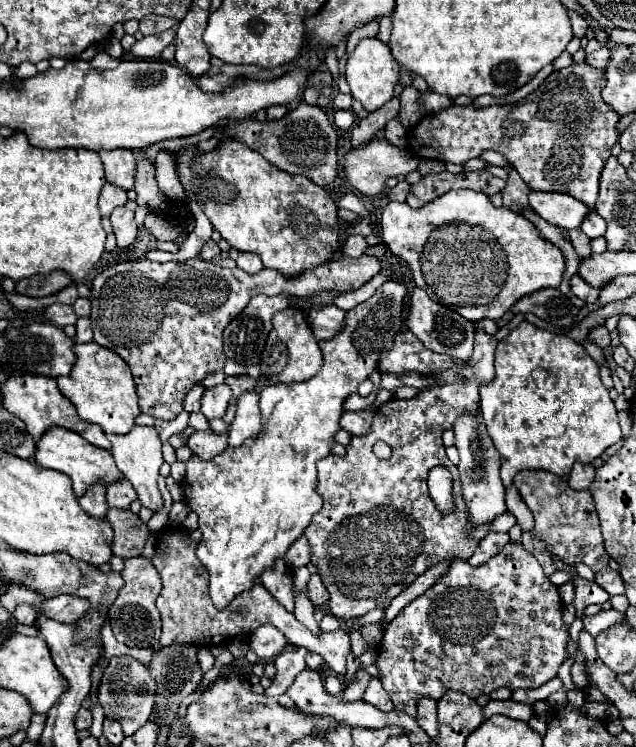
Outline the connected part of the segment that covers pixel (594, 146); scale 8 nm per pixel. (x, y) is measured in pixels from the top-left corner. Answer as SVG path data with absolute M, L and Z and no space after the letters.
M587 63L571 65L567 69L553 71L527 99L519 103L479 109L473 105L451 105L435 115L425 115L413 131L407 131L407 148L421 159L437 159L445 163L465 163L469 159L481 157L481 153L487 149L499 151L533 191L567 193L593 209L597 203L601 169L611 155L611 147L619 141L619 133L615 129L619 115L603 101L603 83L605 71L593 69Z

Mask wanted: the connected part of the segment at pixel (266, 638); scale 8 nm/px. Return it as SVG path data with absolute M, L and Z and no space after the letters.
M261 625L251 635L251 649L259 655L261 661L271 661L287 647L285 635L273 625Z

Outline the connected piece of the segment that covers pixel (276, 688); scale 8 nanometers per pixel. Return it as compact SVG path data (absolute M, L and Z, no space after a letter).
M297 649L297 651L283 651L277 659L275 659L275 667L277 667L277 675L271 683L271 687L265 689L267 697L279 697L287 691L287 687L295 681L297 673L301 673L305 669L305 653L307 649Z

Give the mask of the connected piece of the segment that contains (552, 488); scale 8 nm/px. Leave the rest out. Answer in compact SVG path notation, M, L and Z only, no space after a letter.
M521 471L515 475L513 483L519 489L525 505L531 509L535 519L533 531L529 533L523 531L521 543L527 551L535 555L547 577L555 571L553 557L565 561L571 567L575 567L577 563L585 563L595 573L607 569L609 555L605 553L603 547L599 519L589 491L569 489L565 477L553 475L549 471Z

